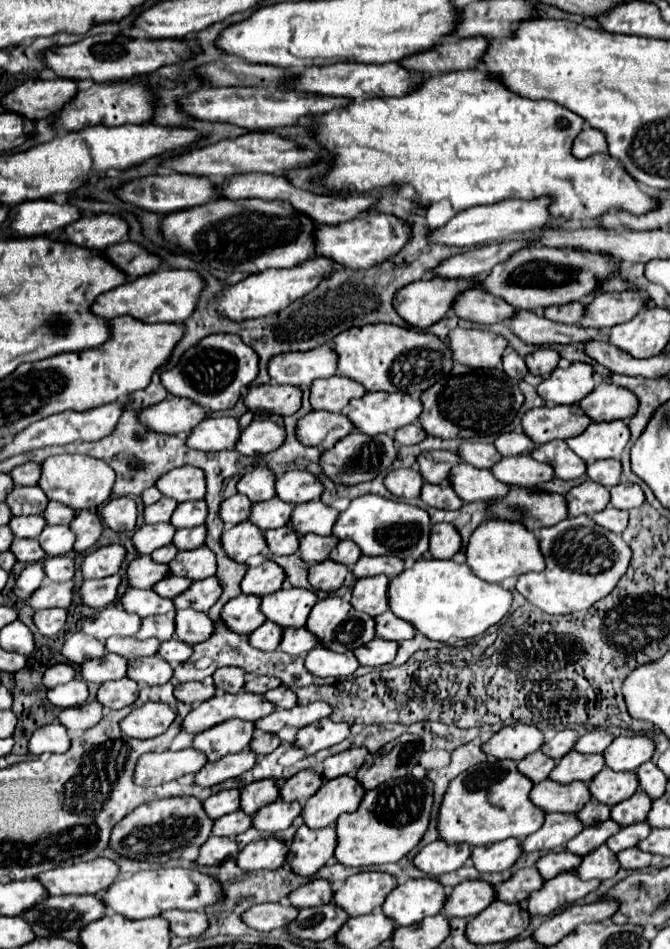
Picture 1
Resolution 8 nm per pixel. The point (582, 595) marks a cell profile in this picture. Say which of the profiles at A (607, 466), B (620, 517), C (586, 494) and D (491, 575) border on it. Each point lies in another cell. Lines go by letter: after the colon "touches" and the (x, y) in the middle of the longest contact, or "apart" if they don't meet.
A: apart
B: touches (604, 527)
C: touches (580, 515)
D: touches (542, 557)

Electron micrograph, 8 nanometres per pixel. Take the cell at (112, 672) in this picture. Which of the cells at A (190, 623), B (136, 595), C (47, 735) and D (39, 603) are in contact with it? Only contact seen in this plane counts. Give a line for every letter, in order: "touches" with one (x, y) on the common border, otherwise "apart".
A: apart
B: apart
C: apart
D: apart

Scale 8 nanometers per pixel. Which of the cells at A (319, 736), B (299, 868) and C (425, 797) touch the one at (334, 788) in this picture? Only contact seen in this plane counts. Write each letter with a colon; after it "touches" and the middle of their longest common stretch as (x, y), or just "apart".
A: apart
B: touches (317, 828)
C: touches (349, 812)

